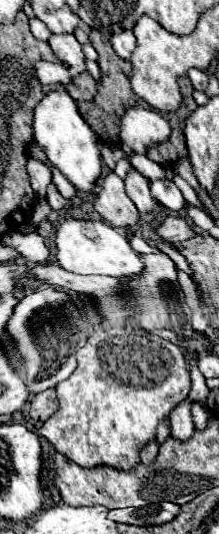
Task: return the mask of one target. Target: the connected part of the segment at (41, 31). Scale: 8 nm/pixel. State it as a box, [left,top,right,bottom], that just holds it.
[29,18,51,42]

